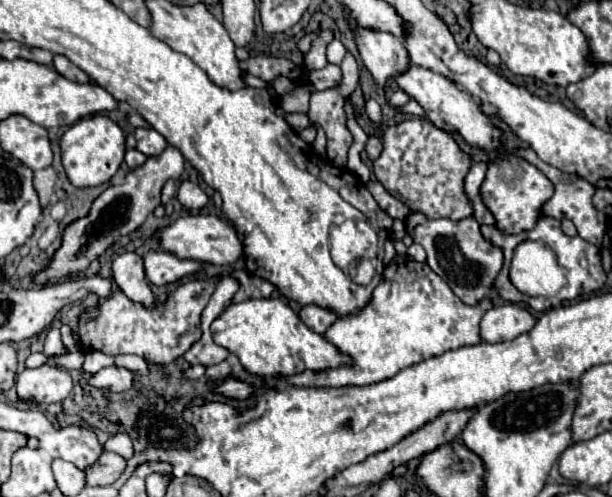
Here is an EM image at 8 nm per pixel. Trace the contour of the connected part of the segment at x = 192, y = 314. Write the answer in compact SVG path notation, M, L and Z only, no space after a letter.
M217 278L211 280L189 280L181 284L165 304L159 304L155 310L145 310L143 306L131 302L121 290L117 290L107 300L99 302L95 308L89 308L77 328L81 352L103 352L109 356L135 354L145 358L149 364L169 364L183 356L193 342L199 340L199 318L201 310L207 306Z

